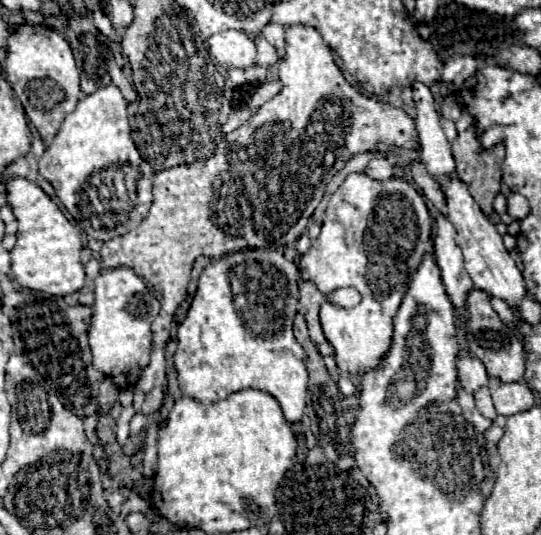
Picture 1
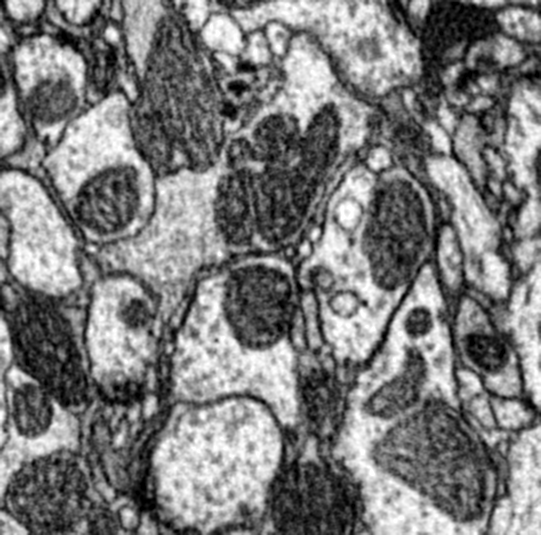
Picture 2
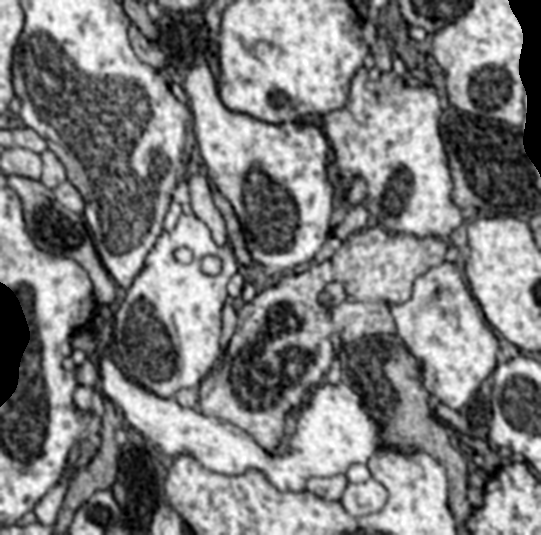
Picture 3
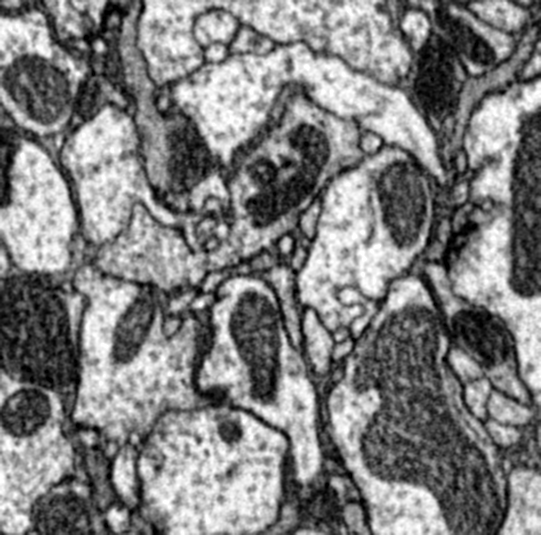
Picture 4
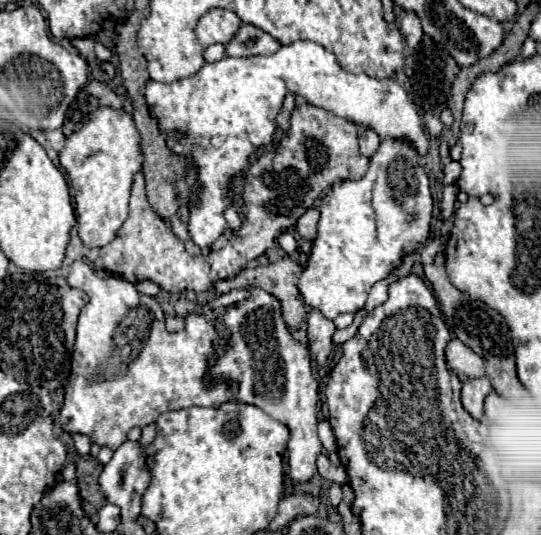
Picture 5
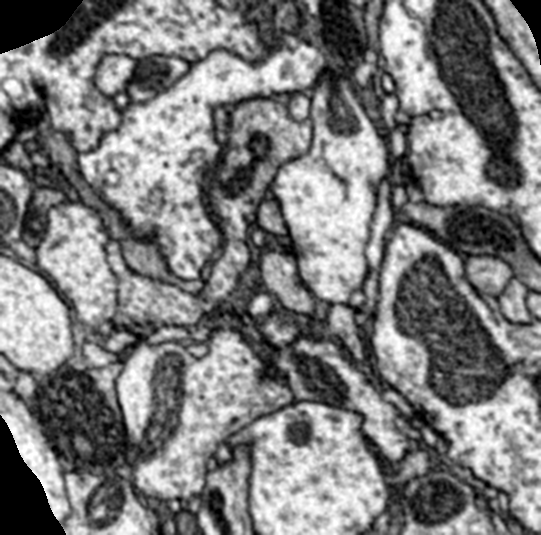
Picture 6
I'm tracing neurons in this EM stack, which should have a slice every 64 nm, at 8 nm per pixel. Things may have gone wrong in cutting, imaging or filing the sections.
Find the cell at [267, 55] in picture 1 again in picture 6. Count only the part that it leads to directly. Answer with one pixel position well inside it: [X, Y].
[155, 76]

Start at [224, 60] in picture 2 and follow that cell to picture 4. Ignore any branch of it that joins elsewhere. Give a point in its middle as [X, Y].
[216, 53]

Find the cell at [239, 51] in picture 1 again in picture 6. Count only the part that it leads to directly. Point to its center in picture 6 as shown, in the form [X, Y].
[114, 71]

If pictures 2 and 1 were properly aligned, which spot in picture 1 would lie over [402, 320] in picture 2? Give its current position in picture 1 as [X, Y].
[403, 315]

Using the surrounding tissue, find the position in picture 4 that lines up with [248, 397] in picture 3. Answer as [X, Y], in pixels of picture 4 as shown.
[309, 139]

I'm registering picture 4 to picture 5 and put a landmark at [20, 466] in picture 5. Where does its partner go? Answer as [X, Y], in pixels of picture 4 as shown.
[29, 463]

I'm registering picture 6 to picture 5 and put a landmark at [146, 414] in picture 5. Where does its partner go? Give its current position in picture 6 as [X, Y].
[212, 447]

